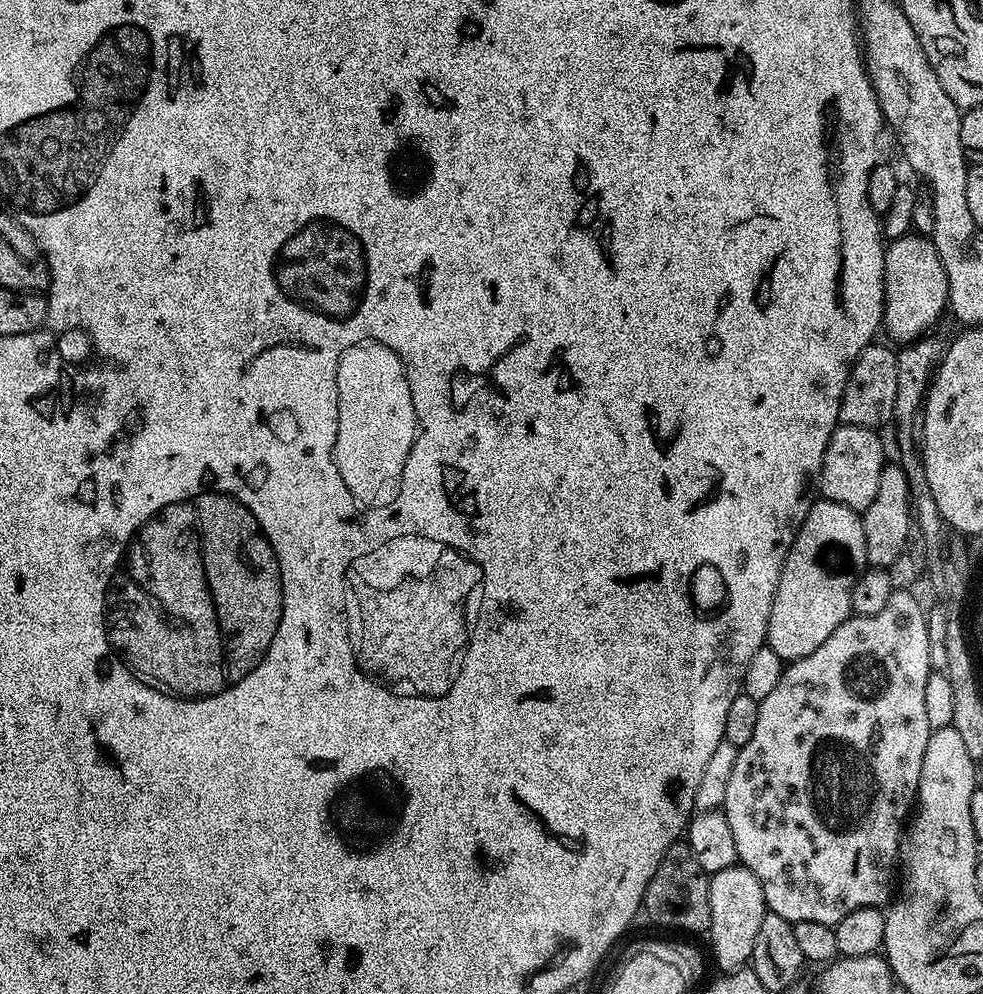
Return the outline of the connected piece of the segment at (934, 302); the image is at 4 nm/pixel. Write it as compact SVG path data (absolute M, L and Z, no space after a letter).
M909 234L891 241L884 250L884 323L889 341L897 340L903 346L919 340L936 324L936 319L948 308L948 279L946 270L938 258L938 250L927 236Z

